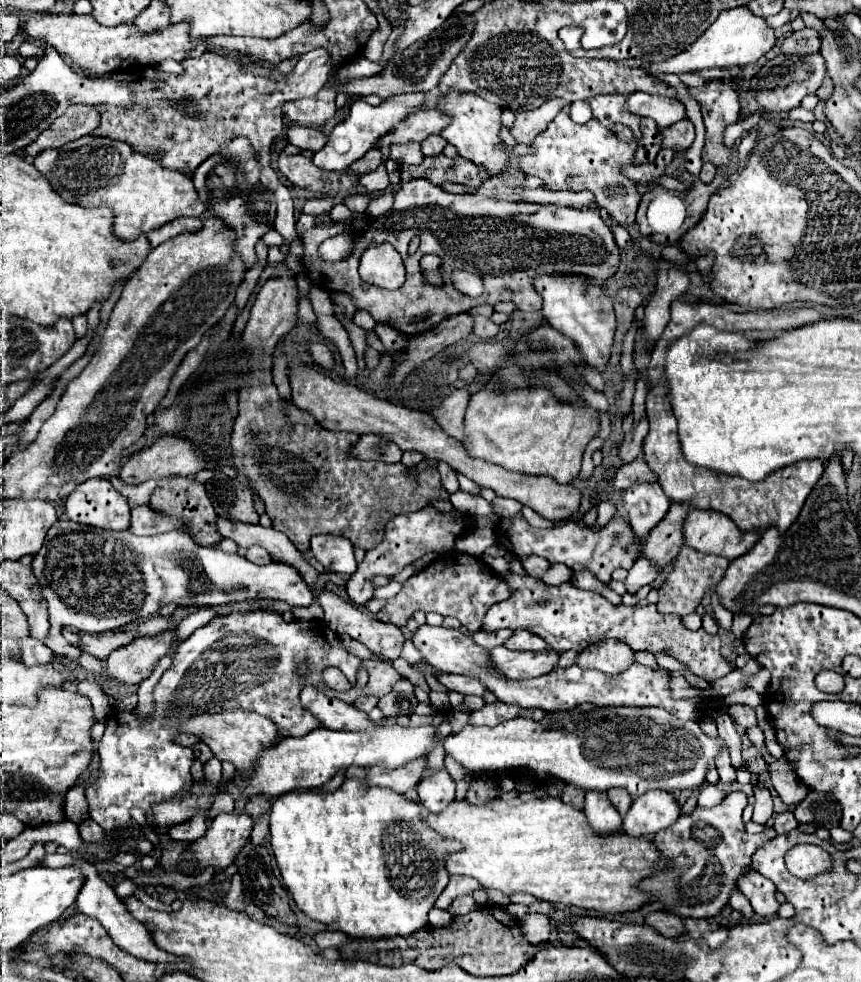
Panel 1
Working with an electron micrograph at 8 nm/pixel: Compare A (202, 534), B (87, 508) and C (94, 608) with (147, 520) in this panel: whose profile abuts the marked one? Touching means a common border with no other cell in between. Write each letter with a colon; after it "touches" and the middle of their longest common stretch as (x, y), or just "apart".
A: touches (162, 515)
B: touches (129, 518)
C: touches (151, 534)

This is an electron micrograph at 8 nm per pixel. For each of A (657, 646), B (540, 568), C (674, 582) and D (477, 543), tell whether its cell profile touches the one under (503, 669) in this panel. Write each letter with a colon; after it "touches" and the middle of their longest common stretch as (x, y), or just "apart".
A: touches (553, 650)
B: apart
C: apart
D: apart

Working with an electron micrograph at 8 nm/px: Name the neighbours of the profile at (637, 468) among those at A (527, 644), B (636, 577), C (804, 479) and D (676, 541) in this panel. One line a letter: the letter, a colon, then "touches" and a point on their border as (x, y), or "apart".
A: apart
B: apart
C: touches (650, 468)
D: apart

